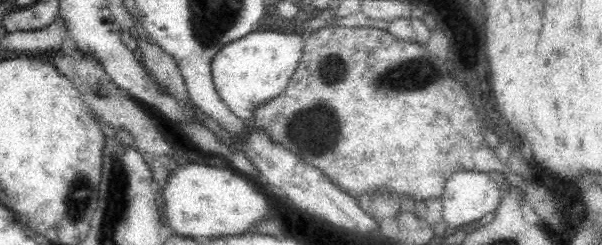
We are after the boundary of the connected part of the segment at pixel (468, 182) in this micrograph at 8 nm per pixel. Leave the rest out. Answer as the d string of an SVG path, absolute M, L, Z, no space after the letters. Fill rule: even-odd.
M460 171L454 173L448 181L441 195L444 206L443 220L448 224L449 229L460 229L483 219L486 215L495 212L500 207L504 192L496 181L492 180L486 172L480 171Z

